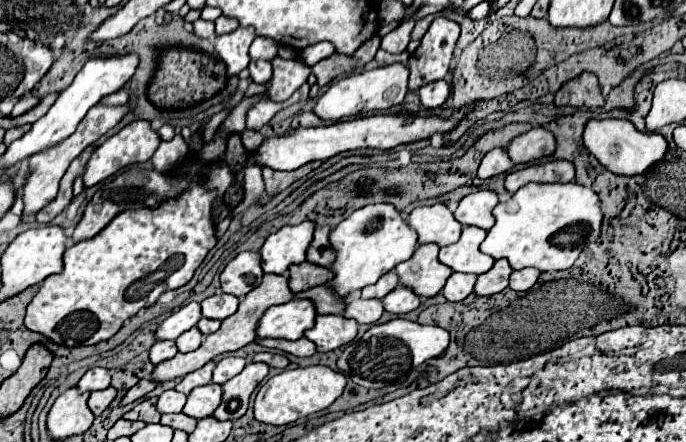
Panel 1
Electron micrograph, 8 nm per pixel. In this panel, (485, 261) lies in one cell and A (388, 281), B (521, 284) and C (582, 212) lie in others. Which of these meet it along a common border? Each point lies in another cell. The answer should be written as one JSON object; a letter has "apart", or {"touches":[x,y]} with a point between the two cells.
{"A":"apart","B":"apart","C":{"touches":[484,252]}}

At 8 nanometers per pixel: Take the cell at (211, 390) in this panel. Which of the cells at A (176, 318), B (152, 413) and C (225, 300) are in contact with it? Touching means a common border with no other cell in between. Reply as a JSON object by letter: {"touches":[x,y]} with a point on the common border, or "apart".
{"A":"apart","B":"apart","C":"apart"}

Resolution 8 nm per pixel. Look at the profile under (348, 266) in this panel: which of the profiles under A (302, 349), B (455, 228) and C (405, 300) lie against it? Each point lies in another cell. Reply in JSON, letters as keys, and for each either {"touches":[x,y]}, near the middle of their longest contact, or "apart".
{"A":"apart","B":{"touches":[415,231]},"C":"apart"}

